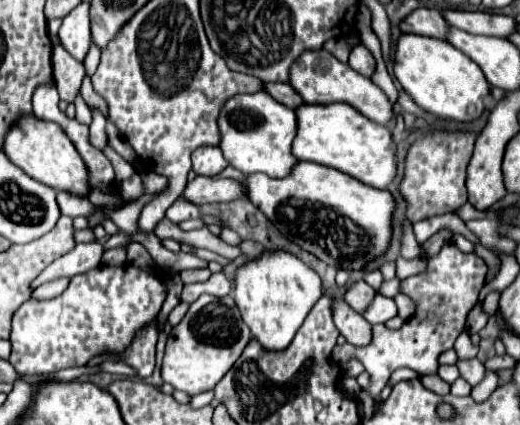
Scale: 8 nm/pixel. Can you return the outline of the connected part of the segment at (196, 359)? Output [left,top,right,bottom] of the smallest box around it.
[161,293,251,395]

